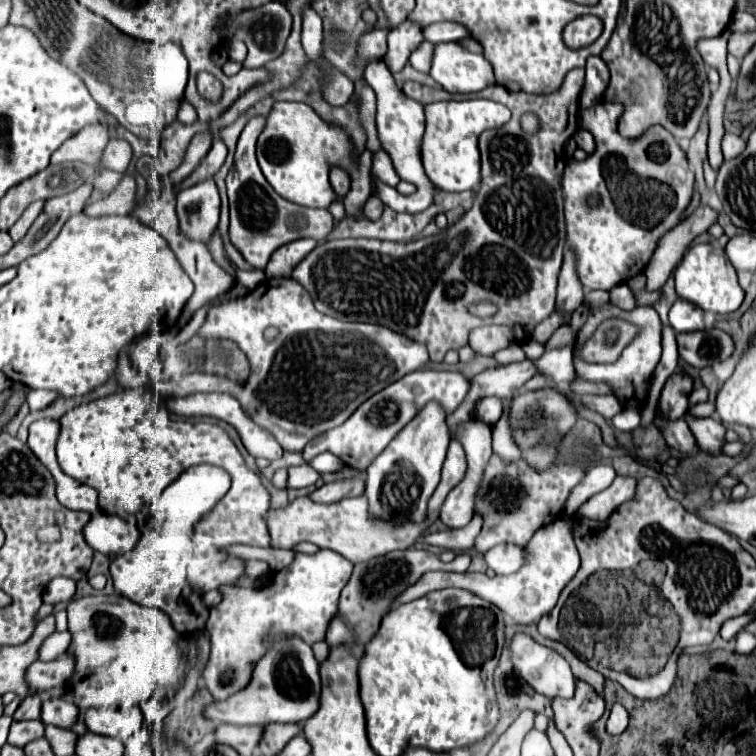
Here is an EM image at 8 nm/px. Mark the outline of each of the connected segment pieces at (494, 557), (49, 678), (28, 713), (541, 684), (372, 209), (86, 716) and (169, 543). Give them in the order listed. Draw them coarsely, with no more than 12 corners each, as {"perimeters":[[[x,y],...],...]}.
{"perimeters":[[[497,545],[483,561],[497,575],[521,567],[523,551],[517,545]],[[67,653],[43,663],[35,661],[25,671],[31,691],[65,685],[73,673]],[[41,695],[25,697],[17,707],[13,719],[39,719]],[[515,635],[511,661],[541,695],[571,699],[569,663],[529,635]],[[377,197],[365,203],[365,215],[371,221],[379,219],[383,203]],[[133,707],[85,709],[91,733],[129,739],[143,725]],[[213,465],[183,471],[153,529],[111,563],[115,591],[165,611],[181,635],[209,609],[185,577],[193,527],[229,491]]]}

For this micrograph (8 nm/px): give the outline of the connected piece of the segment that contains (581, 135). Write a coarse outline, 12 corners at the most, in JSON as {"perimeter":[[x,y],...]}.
{"perimeter":[[585,129],[575,133],[575,141],[583,151],[595,149],[593,135]]}

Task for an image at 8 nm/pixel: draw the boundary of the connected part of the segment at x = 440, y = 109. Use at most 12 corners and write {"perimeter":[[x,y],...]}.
{"perimeter":[[489,99],[425,105],[421,159],[443,191],[481,183],[477,137],[509,109]]}

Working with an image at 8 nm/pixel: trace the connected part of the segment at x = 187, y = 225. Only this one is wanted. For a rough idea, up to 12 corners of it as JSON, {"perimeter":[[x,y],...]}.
{"perimeter":[[213,179],[177,195],[183,237],[207,243],[219,225]]}

